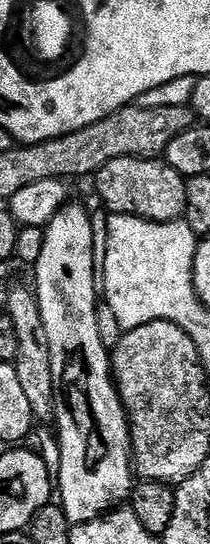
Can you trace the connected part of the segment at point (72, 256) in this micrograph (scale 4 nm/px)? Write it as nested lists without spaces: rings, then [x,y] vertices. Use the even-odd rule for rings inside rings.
[[[68,203],[59,210],[59,214],[45,226],[43,239],[43,251],[46,259],[38,261],[33,267],[35,273],[35,285],[33,292],[39,300],[41,307],[41,323],[45,323],[45,336],[49,338],[49,355],[53,359],[53,391],[55,392],[55,416],[53,426],[59,432],[59,473],[57,469],[57,497],[63,506],[65,515],[72,525],[89,523],[93,519],[102,517],[104,513],[110,513],[112,509],[122,506],[130,498],[133,492],[133,458],[131,456],[131,427],[127,420],[127,413],[123,409],[122,399],[116,389],[115,378],[112,376],[112,354],[101,341],[98,330],[97,299],[97,249],[95,253],[95,229],[91,226],[91,217],[79,205]]]

